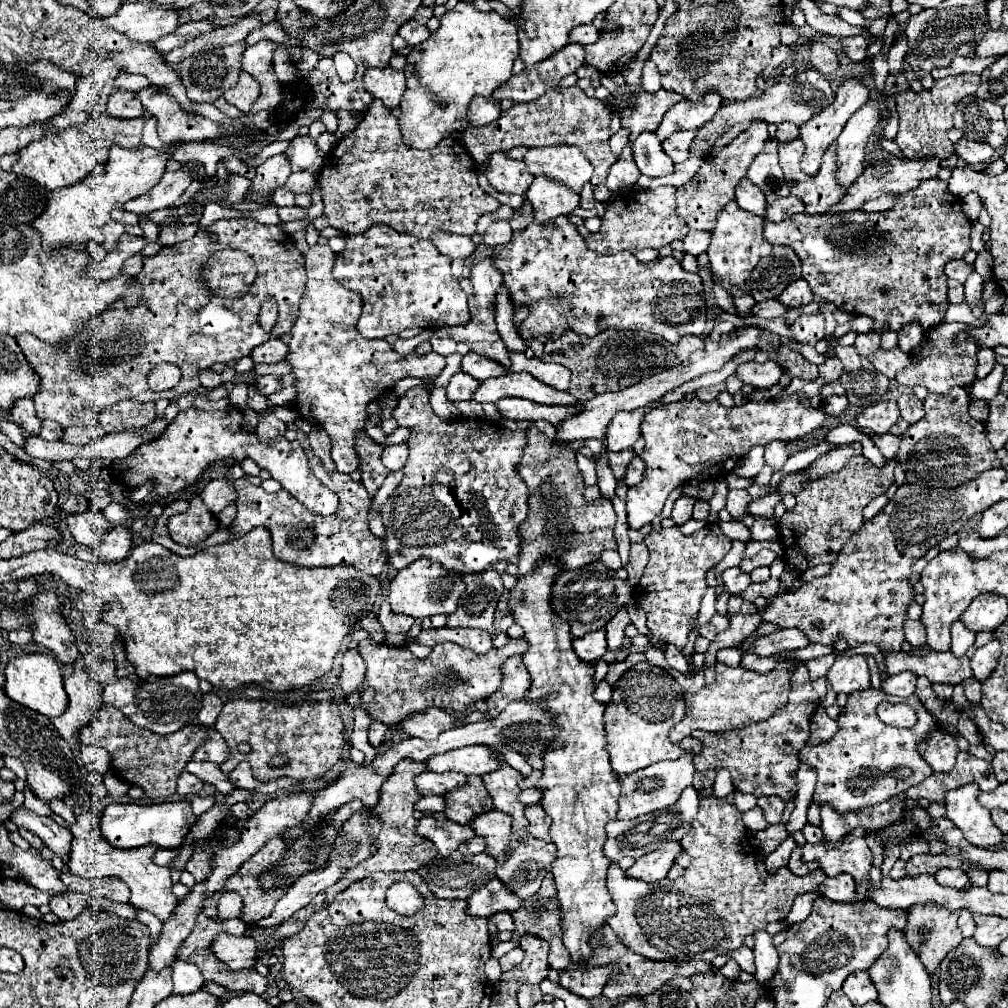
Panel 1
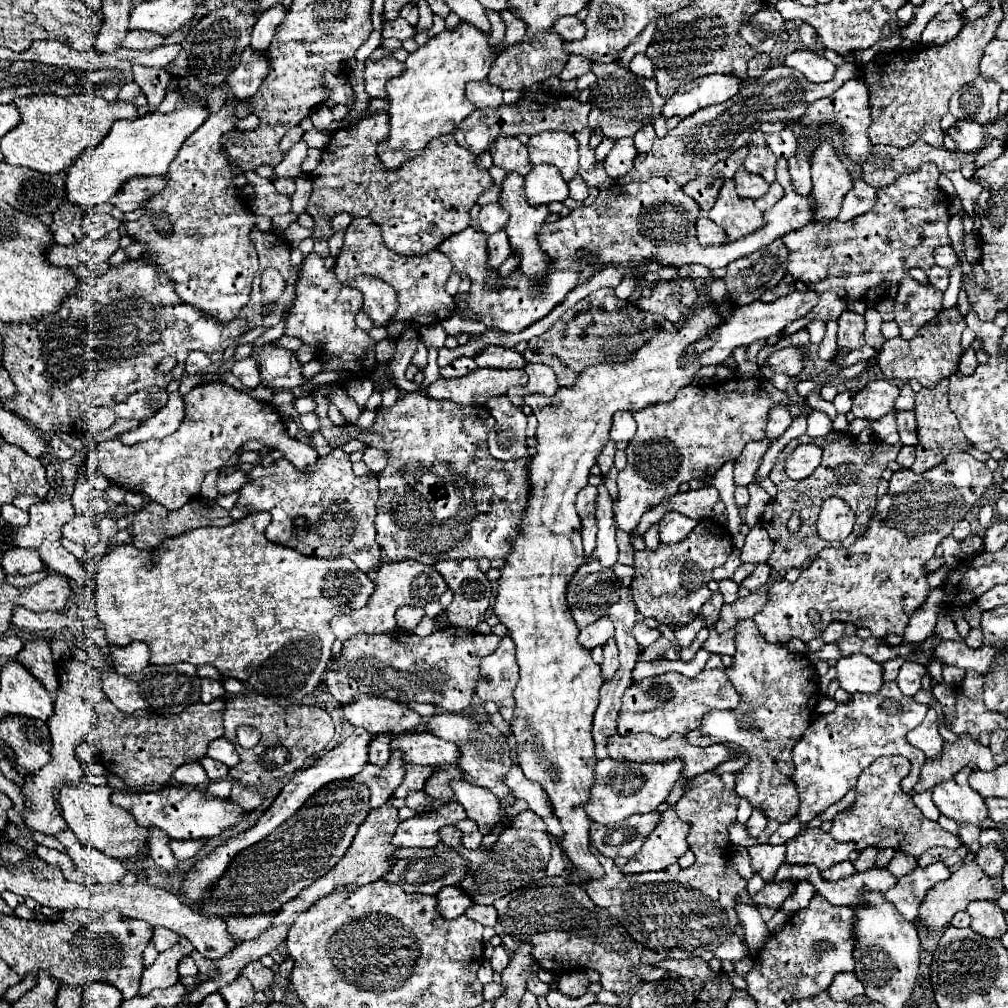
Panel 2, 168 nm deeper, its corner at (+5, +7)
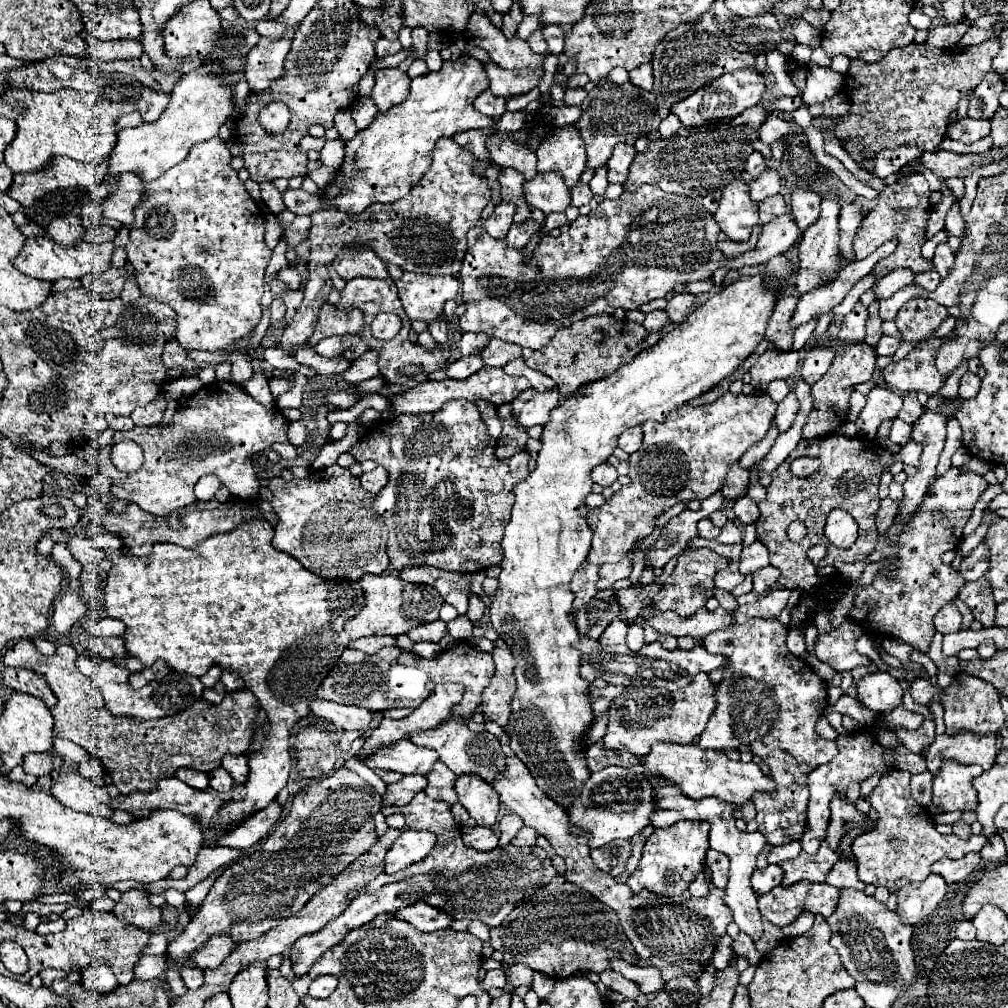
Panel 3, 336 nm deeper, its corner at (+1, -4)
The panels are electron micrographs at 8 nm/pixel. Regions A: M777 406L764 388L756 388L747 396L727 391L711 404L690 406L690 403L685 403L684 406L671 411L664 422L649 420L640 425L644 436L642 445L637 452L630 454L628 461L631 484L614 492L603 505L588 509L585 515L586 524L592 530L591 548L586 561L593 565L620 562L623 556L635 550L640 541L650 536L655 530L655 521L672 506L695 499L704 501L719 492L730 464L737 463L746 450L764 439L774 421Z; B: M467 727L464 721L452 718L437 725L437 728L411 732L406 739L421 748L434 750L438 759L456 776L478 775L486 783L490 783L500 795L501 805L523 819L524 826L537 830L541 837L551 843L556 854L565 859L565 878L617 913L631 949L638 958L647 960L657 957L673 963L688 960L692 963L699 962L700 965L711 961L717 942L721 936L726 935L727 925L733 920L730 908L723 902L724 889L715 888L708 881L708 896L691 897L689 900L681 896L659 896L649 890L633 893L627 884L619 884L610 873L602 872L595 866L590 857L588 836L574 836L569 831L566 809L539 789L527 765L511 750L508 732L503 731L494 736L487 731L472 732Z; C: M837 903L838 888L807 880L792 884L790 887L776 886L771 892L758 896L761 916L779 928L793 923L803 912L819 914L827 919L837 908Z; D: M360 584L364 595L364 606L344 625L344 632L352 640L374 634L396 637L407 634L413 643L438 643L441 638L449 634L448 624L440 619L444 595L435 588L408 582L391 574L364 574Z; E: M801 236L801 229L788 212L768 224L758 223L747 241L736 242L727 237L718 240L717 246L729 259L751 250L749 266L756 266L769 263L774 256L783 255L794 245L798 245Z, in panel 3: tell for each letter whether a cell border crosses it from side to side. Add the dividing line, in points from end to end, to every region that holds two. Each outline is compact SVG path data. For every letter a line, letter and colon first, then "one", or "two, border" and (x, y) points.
A: one
B: two, border (497, 736), (505, 764), (491, 783)
C: one
D: two, border (439, 619), (412, 627), (407, 634)
E: two, border (762, 225), (755, 247), (751, 250)

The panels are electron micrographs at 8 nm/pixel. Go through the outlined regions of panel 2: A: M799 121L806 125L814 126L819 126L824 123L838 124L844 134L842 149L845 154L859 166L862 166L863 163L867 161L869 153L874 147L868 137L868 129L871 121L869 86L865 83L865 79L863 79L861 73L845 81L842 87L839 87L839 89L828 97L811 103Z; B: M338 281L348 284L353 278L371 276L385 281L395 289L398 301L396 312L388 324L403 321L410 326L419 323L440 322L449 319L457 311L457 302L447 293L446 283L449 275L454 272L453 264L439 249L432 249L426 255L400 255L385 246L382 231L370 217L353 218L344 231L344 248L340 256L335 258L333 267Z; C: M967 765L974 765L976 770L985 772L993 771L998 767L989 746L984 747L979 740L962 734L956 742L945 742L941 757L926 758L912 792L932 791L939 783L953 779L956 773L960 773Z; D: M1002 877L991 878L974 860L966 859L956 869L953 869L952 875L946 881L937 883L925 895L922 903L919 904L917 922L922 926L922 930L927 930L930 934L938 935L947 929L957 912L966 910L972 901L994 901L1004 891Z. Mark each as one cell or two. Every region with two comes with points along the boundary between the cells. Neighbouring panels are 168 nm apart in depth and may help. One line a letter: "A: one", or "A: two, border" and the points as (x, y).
A: one
B: one
C: one
D: one

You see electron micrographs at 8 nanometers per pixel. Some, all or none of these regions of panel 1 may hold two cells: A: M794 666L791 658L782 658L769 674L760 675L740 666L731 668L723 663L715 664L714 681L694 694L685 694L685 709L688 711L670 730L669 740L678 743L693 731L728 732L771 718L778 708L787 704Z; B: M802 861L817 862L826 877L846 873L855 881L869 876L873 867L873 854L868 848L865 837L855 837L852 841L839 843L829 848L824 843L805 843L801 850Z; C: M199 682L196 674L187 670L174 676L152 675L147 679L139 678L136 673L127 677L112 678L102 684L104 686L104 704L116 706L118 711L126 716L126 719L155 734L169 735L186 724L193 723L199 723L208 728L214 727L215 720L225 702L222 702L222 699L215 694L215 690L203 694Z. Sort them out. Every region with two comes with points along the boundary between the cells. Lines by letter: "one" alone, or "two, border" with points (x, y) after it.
A: one
B: one
C: two, border (203, 694), (201, 708), (197, 713), (197, 720), (199, 722)

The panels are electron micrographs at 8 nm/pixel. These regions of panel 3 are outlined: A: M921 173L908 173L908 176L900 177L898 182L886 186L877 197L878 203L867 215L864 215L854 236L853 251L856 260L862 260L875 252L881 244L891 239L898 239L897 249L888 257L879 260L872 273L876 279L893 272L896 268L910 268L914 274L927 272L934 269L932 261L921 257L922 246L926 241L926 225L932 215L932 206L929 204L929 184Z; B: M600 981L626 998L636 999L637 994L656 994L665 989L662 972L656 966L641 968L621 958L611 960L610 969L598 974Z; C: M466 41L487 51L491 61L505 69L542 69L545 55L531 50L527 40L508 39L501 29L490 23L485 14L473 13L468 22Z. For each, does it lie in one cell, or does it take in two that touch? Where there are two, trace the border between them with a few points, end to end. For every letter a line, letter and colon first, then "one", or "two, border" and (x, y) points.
A: one
B: two, border (610, 969), (617, 971), (631, 981), (636, 987), (637, 993)
C: one

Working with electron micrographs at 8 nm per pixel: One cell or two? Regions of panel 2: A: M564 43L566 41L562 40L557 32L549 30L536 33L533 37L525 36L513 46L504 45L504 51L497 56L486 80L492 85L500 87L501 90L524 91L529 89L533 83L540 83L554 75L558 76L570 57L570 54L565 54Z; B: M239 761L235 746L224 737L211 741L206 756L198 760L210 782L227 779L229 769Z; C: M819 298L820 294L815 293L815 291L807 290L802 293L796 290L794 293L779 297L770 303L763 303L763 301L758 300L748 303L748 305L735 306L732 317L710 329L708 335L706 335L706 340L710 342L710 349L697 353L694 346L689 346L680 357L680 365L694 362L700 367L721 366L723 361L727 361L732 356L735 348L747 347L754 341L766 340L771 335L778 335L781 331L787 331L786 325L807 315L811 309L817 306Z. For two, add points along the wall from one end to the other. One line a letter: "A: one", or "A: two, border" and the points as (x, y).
A: one
B: two, border (205, 756), (214, 758), (230, 767)
C: one

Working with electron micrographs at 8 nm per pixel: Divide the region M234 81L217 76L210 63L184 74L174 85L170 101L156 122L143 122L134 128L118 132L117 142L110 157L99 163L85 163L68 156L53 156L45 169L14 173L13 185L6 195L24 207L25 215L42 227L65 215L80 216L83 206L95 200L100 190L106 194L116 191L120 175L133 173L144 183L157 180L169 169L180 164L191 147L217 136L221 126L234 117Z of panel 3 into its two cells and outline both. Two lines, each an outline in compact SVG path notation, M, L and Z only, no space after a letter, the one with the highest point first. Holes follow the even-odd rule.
M203 63L200 68L181 76L159 120L143 122L140 126L123 128L118 132L106 177L102 181L106 194L116 191L119 177L124 173L138 175L144 183L157 180L185 160L192 146L217 136L221 126L234 117L234 84L230 79L217 76L210 63Z
M53 156L45 169L14 173L13 185L10 185L6 195L21 203L25 215L45 228L53 219L65 215L80 216L83 206L93 202L95 196L103 190L102 181L106 177L109 162L110 157L99 163L85 163L68 156Z

